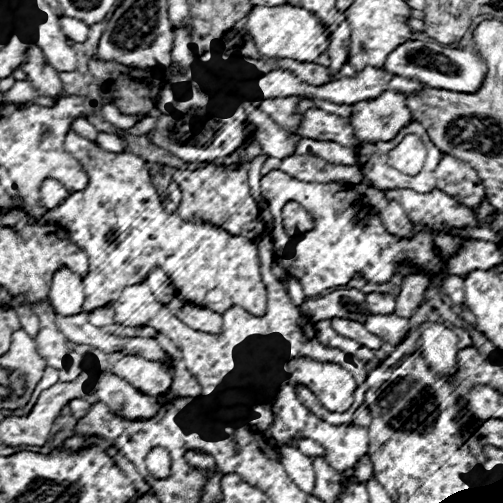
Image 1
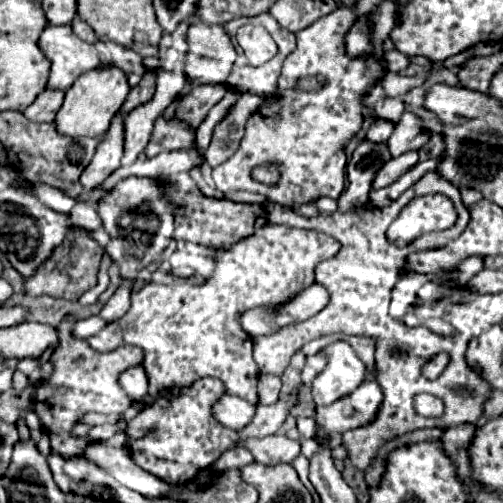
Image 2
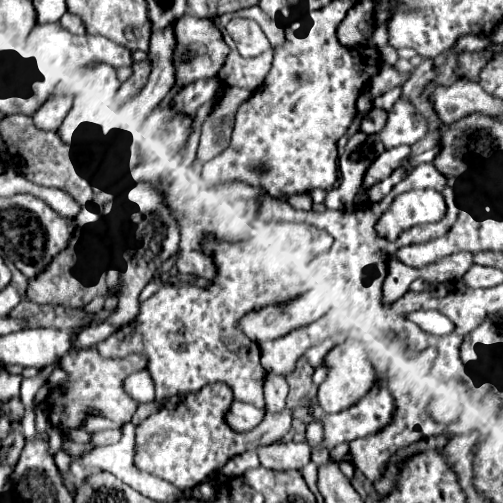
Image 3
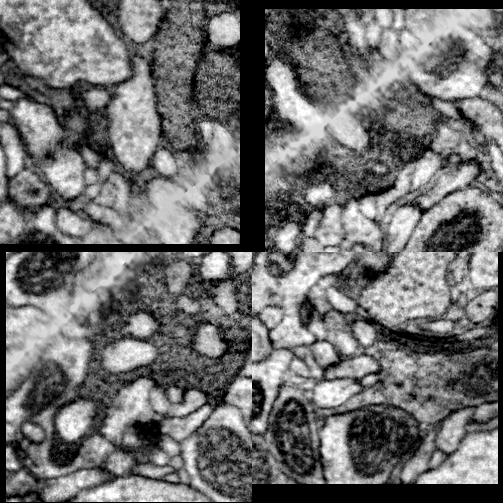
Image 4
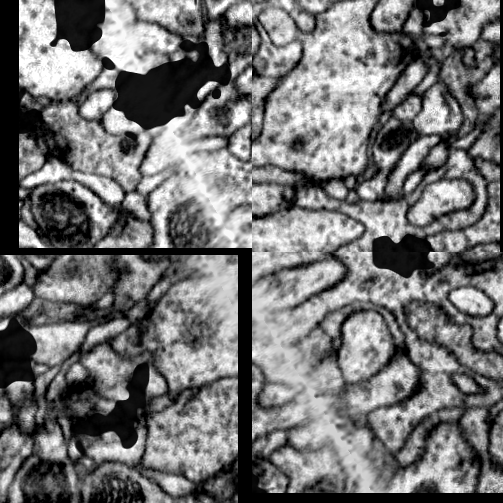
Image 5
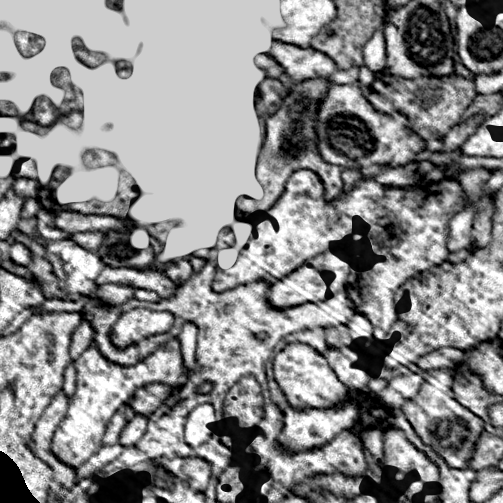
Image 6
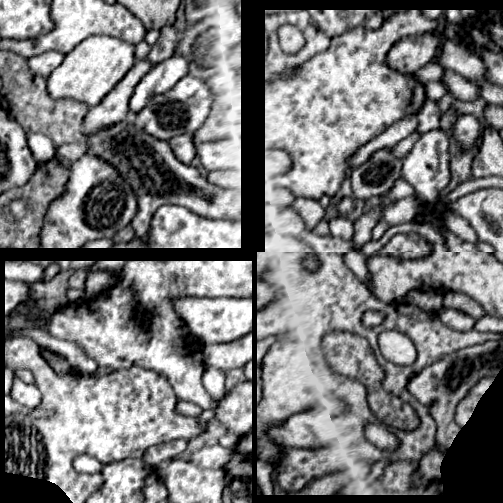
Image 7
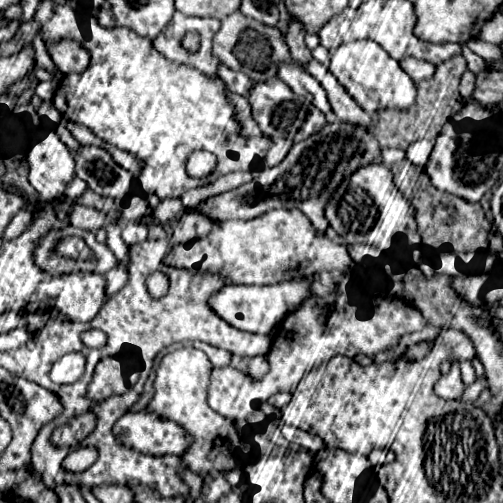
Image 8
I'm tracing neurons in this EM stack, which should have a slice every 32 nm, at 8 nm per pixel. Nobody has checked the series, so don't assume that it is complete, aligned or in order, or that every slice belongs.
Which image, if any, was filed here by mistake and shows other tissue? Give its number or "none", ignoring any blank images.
4

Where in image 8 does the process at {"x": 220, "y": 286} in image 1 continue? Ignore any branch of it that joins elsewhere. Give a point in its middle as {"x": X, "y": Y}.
{"x": 335, "y": 319}

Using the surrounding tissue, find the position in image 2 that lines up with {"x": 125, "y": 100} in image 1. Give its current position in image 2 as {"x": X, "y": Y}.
{"x": 84, "y": 276}

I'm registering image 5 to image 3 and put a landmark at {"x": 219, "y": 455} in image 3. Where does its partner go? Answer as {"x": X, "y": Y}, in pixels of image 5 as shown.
{"x": 233, "y": 449}

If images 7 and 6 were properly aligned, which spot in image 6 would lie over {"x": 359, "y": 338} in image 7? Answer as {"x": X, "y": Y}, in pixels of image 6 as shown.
{"x": 226, "y": 397}

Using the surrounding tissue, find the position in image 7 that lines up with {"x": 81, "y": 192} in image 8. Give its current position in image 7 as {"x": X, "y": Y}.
{"x": 397, "y": 190}

